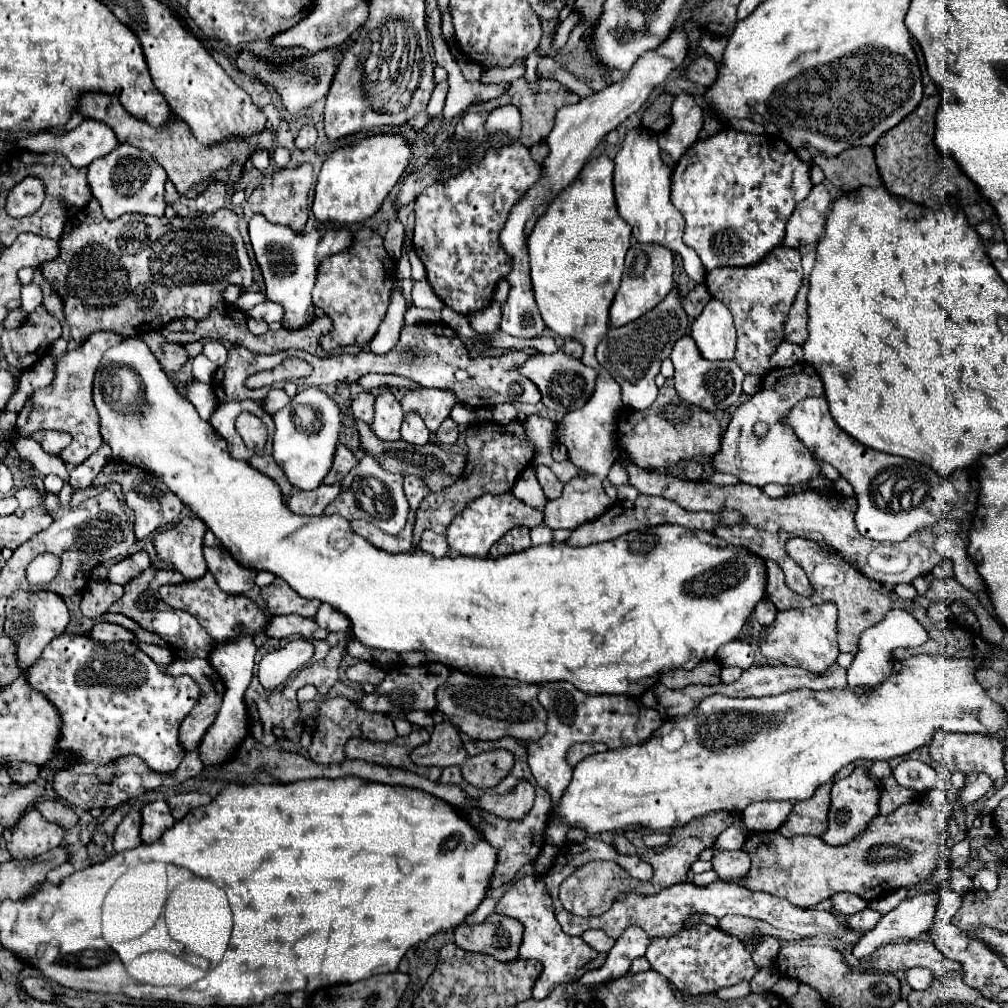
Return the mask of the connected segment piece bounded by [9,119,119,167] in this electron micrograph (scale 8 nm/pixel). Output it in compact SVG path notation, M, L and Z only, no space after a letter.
M85 119L79 127L71 129L65 135L53 135L53 133L35 133L35 135L21 135L21 137L9 137L9 141L21 145L27 151L37 151L37 153L63 153L71 165L75 167L89 167L95 159L109 155L117 145L117 137L113 133L111 127L107 127L105 123L99 123L95 119Z

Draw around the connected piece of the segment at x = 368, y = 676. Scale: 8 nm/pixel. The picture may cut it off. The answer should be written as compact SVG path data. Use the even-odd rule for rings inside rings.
M359 661L353 667L345 669L345 675L349 681L359 681L359 683L373 683L379 685L385 677L385 669L375 665L375 663L367 663L367 661Z

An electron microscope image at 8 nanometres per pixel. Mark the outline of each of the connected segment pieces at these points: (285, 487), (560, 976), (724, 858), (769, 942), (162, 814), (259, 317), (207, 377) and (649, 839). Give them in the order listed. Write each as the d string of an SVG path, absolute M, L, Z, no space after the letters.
M255 455L255 457L249 459L249 463L251 463L251 467L257 469L259 473L263 473L263 475L271 477L273 481L277 481L277 485L279 485L279 489L281 489L281 493L283 493L285 497L291 495L291 485L287 483L283 471L281 471L279 465L273 461L273 457L261 457L261 455Z
M535 875L515 879L509 885L509 889L505 891L505 895L497 901L495 913L513 917L523 923L525 931L523 931L523 941L519 947L519 957L535 959L535 961L541 961L541 965L543 965L539 981L535 981L535 987L533 987L533 999L543 999L545 993L549 993L551 987L555 987L559 983L577 981L579 979L577 973L581 969L585 969L585 971L601 969L603 961L607 959L607 953L597 953L585 941L581 941L581 937L571 937L567 933L563 933L563 929L555 917L555 909L551 905L551 897L545 889L545 883Z
M711 847L713 859L711 865L717 871L721 881L731 881L737 877L743 877L749 871L749 855L745 851L721 851Z
M765 935L759 939L759 943L753 949L753 961L757 967L771 967L773 965L773 957L777 955L777 949L781 945L781 939Z
M153 801L147 803L141 809L141 817L143 817L143 825L141 825L141 839L143 843L153 843L155 839L161 837L161 833L169 827L173 827L175 819L167 807L165 801Z
M263 301L263 303L255 305L253 309L249 309L247 311L247 317L249 319L255 319L255 321L275 323L275 321L281 321L283 319L283 307L277 305L277 303L271 303L271 301Z
M199 353L193 359L193 377L197 377L199 381L213 381L213 373L215 373L215 363L207 361L207 357L203 353Z
M649 833L643 837L643 845L645 847L663 847L663 845L667 845L667 839L669 839L667 833Z

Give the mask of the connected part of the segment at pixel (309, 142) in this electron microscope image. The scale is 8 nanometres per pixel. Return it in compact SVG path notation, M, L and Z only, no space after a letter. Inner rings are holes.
M303 125L301 131L299 131L299 135L295 137L295 147L301 149L301 151L305 151L305 149L313 147L315 141L317 141L317 129L313 125Z

